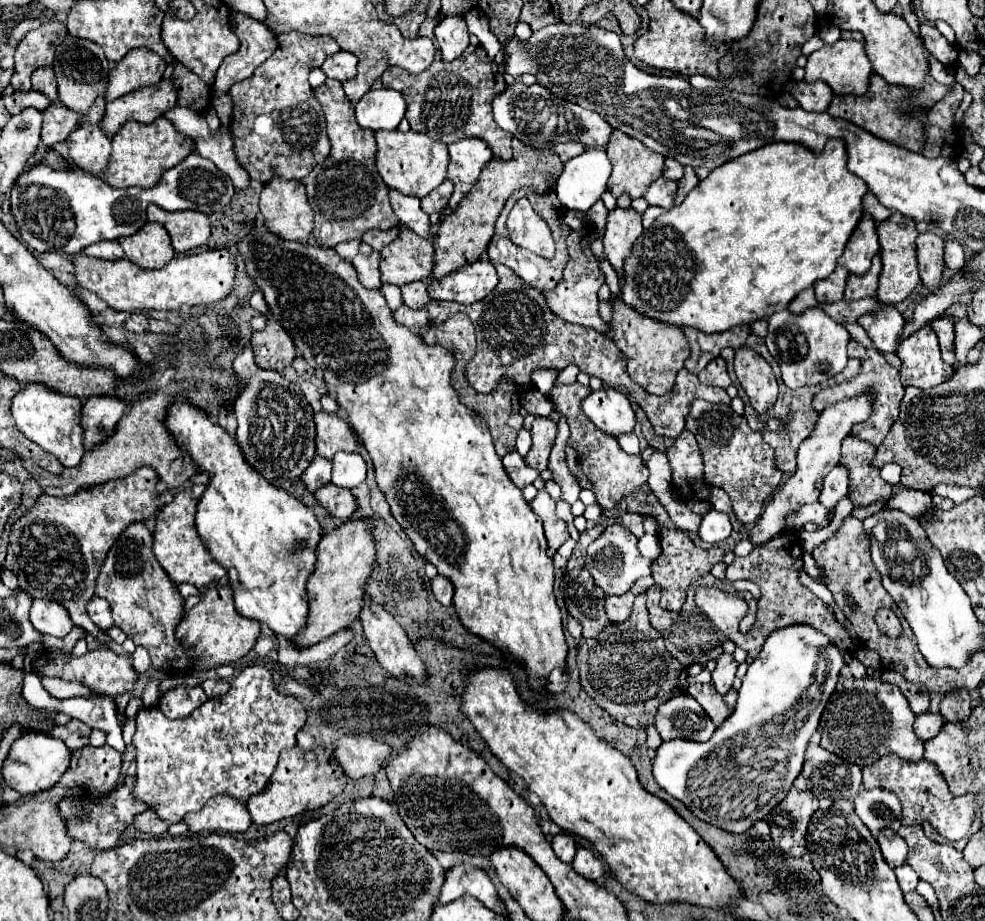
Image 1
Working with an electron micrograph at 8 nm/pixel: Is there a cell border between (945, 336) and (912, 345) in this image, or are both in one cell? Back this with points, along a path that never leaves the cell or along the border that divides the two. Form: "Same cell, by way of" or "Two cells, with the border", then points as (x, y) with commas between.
Two cells, with the border (930, 324), (935, 334), (937, 334), (943, 360), (953, 367)

